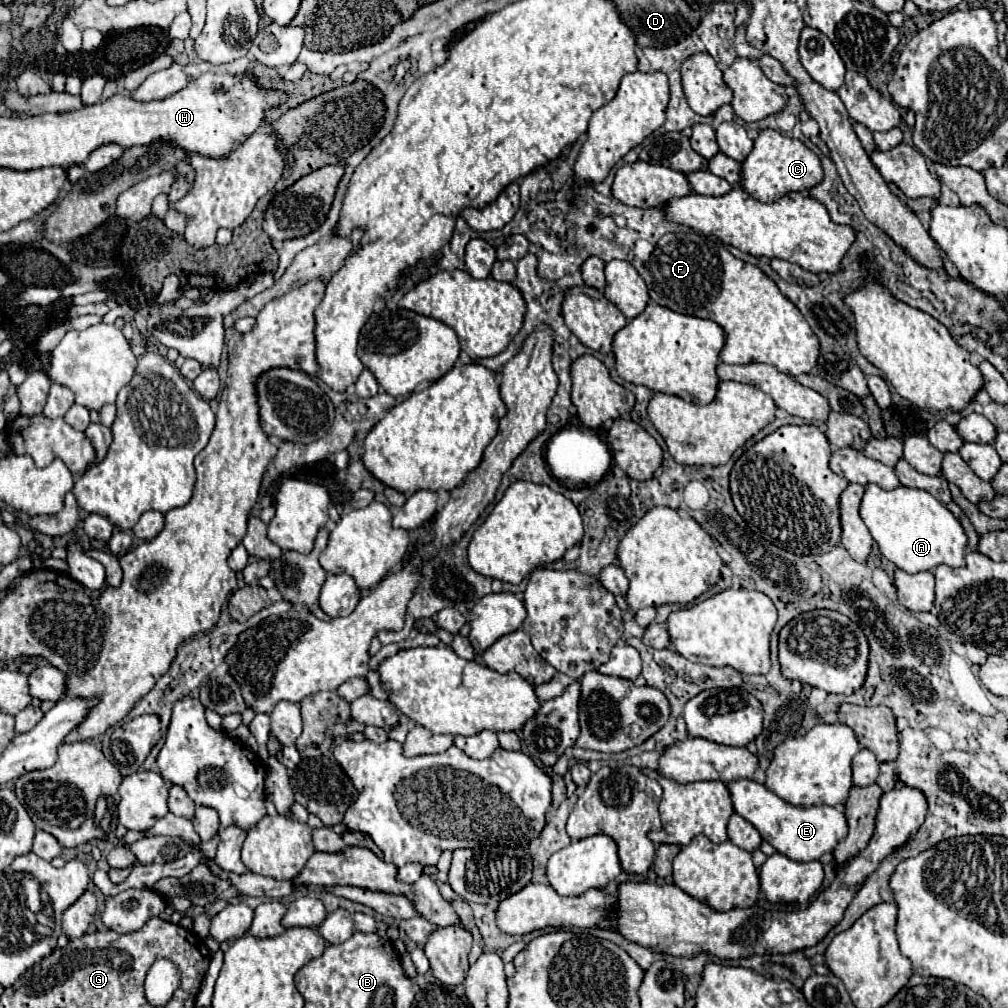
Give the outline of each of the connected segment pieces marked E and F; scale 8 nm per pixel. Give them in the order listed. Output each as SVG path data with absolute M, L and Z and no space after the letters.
M752 779L732 781L732 783L726 783L726 787L730 791L736 813L740 813L746 821L750 821L760 831L760 835L768 843L772 843L772 847L778 853L784 853L794 861L820 859L824 853L834 851L836 845L848 833L846 815L836 807L830 807L830 805L814 805L808 809L794 807Z
M696 231L666 233L644 263L642 279L648 295L658 305L712 319L724 329L726 341L720 351L724 363L768 363L790 377L810 373L816 365L820 345L804 315L778 291L770 277L758 267L736 259L716 237Z

